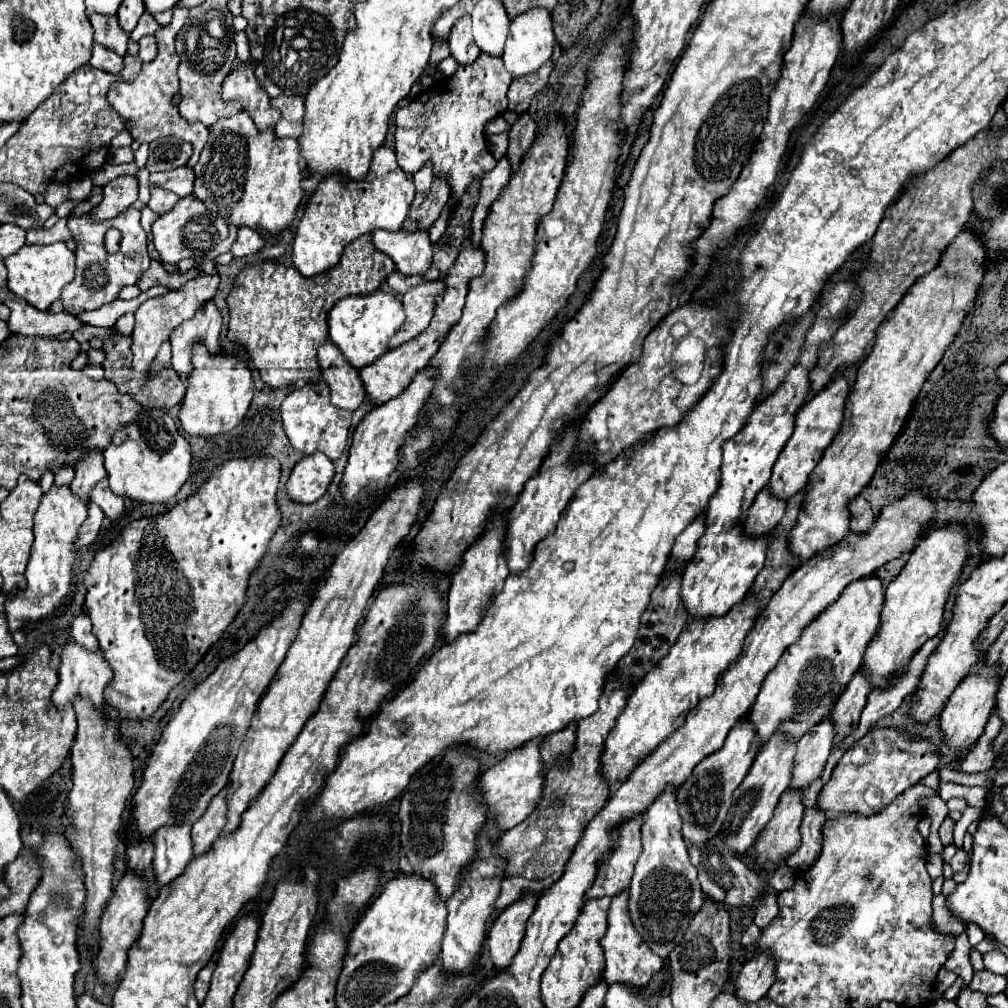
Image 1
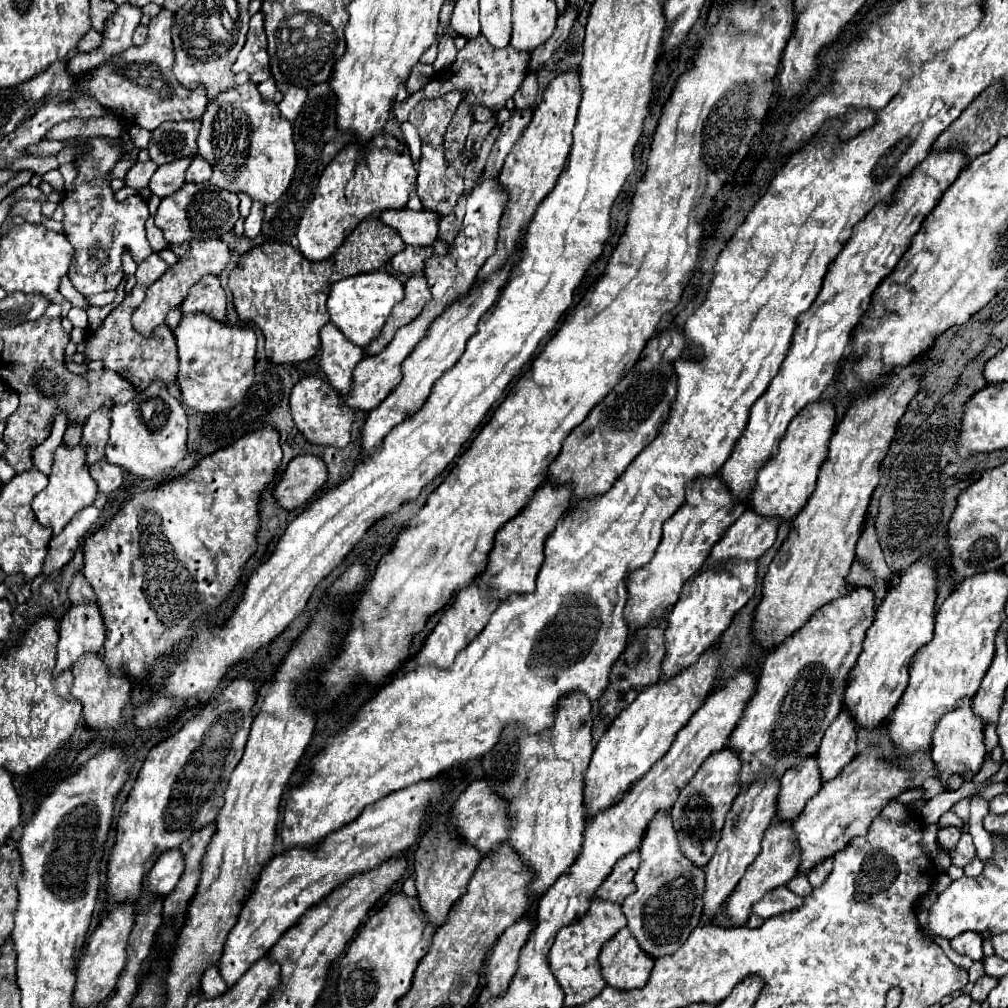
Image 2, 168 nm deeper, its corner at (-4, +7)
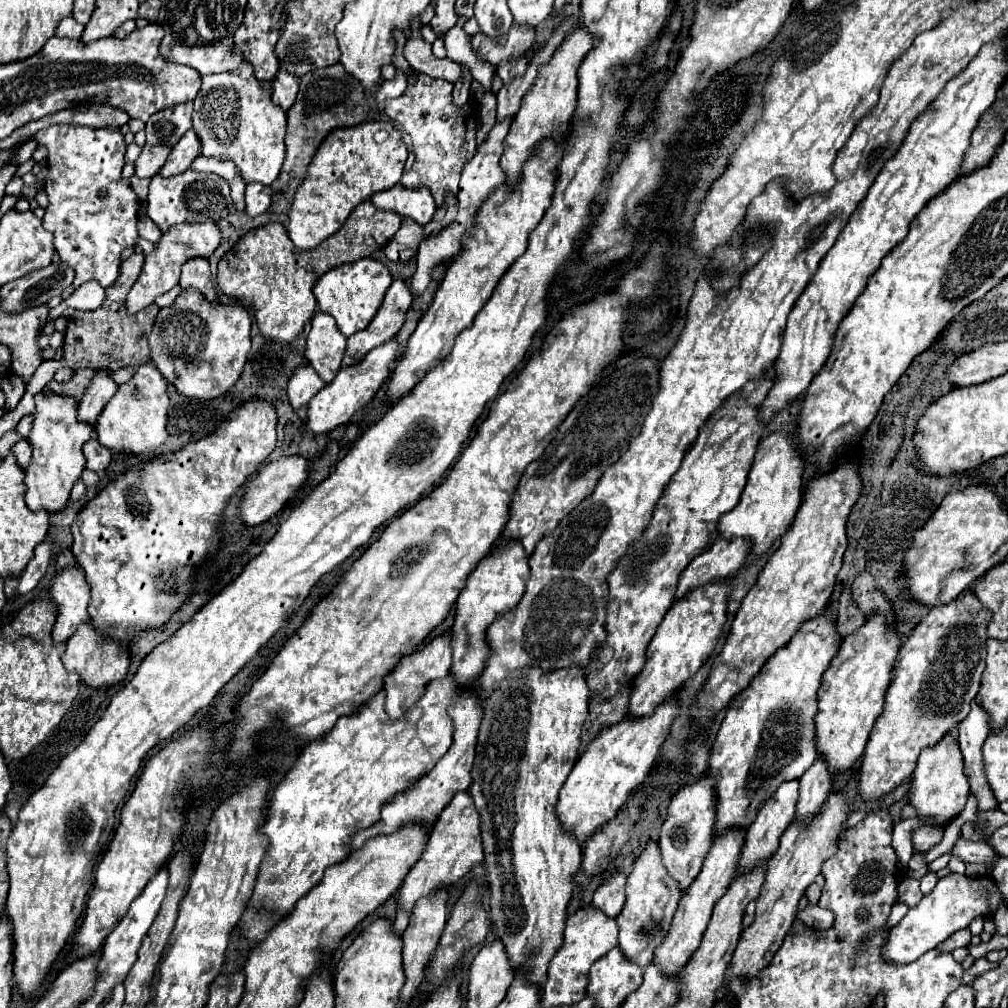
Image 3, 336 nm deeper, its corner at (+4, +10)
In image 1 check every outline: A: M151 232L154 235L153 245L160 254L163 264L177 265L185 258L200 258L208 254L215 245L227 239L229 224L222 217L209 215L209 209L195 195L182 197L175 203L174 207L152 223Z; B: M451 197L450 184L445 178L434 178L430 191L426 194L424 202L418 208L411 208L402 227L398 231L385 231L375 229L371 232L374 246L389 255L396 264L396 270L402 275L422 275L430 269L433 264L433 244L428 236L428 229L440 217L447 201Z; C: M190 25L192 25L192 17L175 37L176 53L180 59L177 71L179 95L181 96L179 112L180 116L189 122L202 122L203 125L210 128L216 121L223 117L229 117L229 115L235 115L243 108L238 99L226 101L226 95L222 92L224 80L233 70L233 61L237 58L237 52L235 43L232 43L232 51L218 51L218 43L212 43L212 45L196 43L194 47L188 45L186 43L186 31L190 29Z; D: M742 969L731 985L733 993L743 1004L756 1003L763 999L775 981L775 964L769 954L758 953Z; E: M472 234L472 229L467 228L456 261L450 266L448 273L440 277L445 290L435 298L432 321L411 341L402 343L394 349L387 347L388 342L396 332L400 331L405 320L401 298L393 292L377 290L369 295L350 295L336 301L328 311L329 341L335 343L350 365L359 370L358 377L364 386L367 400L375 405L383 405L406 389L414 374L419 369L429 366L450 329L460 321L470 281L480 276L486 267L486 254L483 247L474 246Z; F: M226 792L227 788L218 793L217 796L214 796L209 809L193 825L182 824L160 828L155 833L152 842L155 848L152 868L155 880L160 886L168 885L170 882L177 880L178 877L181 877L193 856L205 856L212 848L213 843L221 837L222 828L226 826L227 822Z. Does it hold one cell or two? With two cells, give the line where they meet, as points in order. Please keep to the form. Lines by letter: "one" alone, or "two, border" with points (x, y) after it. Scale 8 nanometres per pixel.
A: one
B: two, border (400, 228), (408, 231), (422, 228), (427, 230)
C: one
D: one
E: two, border (389, 349), (374, 360), (359, 370)
F: two, border (191, 825), (190, 843), (193, 855)

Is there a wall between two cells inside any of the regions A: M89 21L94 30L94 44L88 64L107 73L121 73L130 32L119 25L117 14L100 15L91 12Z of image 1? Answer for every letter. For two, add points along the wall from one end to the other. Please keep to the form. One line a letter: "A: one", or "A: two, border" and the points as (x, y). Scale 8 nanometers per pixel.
A: two, border (94, 41), (99, 42), (104, 47), (111, 48), (122, 57)

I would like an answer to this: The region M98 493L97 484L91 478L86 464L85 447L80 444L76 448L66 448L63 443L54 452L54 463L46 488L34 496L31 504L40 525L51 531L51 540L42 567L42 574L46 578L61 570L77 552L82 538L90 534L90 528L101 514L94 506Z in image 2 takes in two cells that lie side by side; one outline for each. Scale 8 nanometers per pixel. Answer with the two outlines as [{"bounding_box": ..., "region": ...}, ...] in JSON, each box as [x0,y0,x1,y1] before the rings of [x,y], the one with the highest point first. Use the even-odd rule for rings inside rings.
[{"bounding_box":[32,443,99,537],"region":[[[64,443],[54,452],[52,471],[48,476],[48,484],[32,499],[32,511],[41,526],[49,528],[51,537],[58,536],[74,514],[88,506],[93,506],[99,493],[97,484],[89,474],[86,464],[85,447],[80,444],[76,448],[66,448]]]},{"bounding_box":[42,505,100,578],"region":[[[94,505],[79,510],[58,536],[51,537],[42,567],[42,574],[46,578],[61,570],[73,558],[82,538],[90,534],[90,528],[94,526],[100,514],[100,510]]]}]

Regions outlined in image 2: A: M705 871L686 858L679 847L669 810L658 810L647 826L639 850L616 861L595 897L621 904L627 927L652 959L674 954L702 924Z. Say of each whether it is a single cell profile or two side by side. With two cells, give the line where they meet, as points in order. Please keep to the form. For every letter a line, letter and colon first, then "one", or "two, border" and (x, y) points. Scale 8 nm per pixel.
A: two, border (639, 850), (640, 863), (632, 878), (635, 889), (621, 902), (621, 905)

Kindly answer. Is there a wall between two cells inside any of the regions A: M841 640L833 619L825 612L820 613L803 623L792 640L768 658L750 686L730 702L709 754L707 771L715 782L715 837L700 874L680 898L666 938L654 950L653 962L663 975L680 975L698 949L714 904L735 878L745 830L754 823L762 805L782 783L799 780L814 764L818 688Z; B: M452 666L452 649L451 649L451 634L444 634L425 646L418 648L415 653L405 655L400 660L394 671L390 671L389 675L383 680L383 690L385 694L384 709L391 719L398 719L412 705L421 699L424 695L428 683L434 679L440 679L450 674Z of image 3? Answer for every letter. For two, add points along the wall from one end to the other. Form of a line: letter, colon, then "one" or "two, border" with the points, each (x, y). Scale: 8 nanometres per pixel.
A: two, border (744, 830), (733, 828), (722, 835), (715, 836)
B: one

